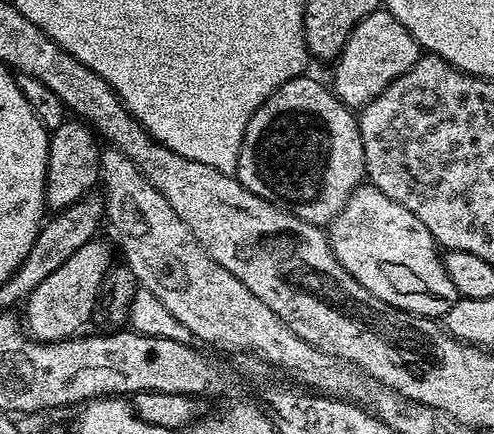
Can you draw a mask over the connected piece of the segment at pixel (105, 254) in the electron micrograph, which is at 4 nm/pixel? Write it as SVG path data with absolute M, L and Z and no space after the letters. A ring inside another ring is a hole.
M95 241L80 245L80 249L76 249L76 253L72 253L64 265L60 265L60 269L44 277L44 281L40 281L40 285L36 285L34 292L24 300L24 327L29 338L37 339L39 343L55 343L77 336L83 330L81 327L94 318L98 290L111 266L108 244Z

